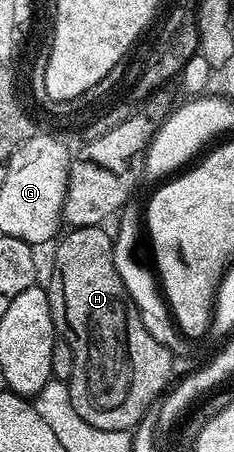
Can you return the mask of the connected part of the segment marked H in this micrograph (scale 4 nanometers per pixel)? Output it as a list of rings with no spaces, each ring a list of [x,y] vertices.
[[[96,225],[74,227],[66,238],[63,236],[53,246],[54,270],[45,290],[57,336],[66,341],[68,347],[72,347],[72,375],[68,388],[76,415],[92,423],[92,427],[100,427],[104,431],[133,430],[145,413],[167,392],[176,357],[156,339],[152,339],[148,327],[144,327],[142,313],[130,298],[118,274],[114,262],[114,241],[111,234],[109,237],[104,230]]]

